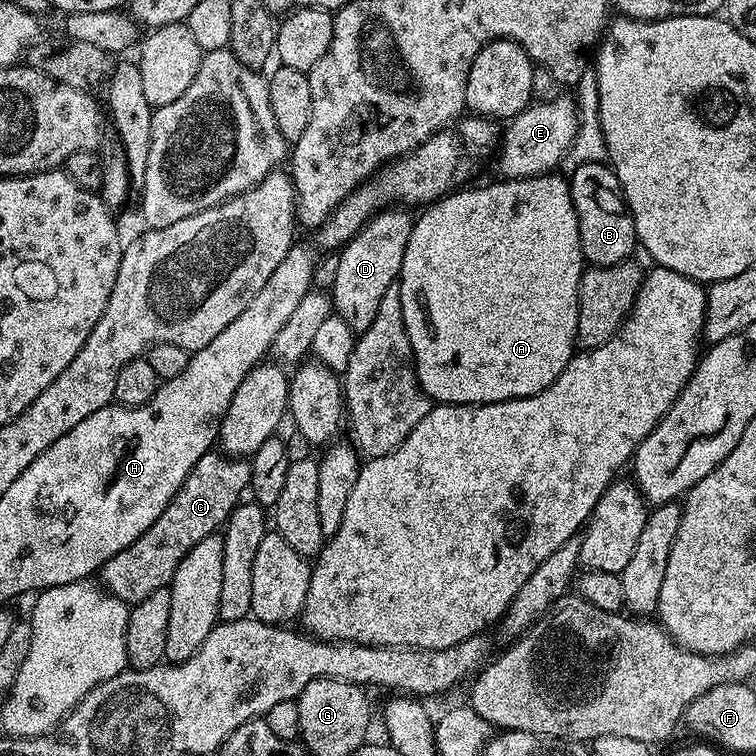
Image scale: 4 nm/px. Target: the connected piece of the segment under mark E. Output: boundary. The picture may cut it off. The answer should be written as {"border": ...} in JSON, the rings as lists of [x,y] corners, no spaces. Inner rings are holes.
{"border":[[[561,94],[552,101],[529,104],[503,125],[494,156],[499,175],[505,180],[521,180],[555,173],[563,165],[579,125],[580,109],[571,95]]]}

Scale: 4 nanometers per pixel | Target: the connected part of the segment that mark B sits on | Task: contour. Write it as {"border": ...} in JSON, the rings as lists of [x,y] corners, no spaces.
{"border":[[[607,163],[578,166],[570,174],[570,187],[585,261],[592,266],[614,266],[629,259],[638,248],[636,227],[611,167]]]}

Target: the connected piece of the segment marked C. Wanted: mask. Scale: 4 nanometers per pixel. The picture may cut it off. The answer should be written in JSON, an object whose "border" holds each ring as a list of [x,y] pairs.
{"border":[[[220,450],[202,454],[150,530],[104,563],[98,573],[104,591],[131,606],[142,602],[146,594],[169,587],[174,570],[178,570],[178,562],[182,562],[182,558],[186,558],[202,538],[215,536],[223,529],[228,516],[241,503],[243,496],[240,495],[249,491],[251,483],[252,466],[247,459],[229,458]]]}

